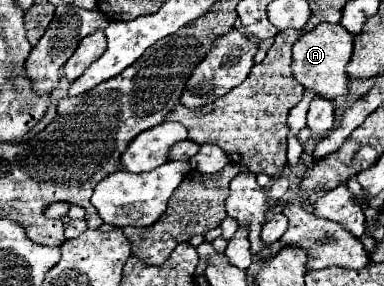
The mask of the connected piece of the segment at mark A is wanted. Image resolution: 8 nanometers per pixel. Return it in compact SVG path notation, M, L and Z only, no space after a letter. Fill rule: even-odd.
M323 23L317 25L313 31L305 31L301 39L293 45L293 77L305 87L313 89L323 99L337 99L349 93L349 75L347 75L347 61L353 53L353 35L343 29L341 25Z

